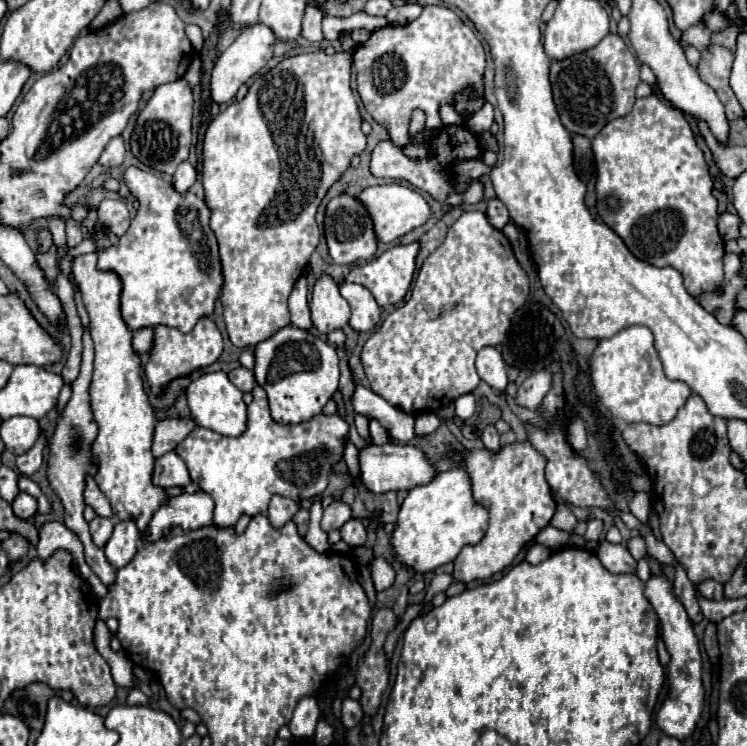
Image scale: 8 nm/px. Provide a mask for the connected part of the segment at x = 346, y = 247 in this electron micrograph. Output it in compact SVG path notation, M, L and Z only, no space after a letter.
M337 196L329 202L325 214L325 238L329 246L329 254L335 264L353 264L357 260L369 260L377 250L377 240L373 232L371 218L367 210L353 196Z

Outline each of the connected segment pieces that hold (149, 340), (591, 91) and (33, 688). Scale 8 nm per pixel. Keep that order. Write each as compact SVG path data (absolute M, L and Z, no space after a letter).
M143 328L143 330L137 330L133 334L133 348L137 354L147 354L151 348L153 348L153 330L151 328Z
M619 34L605 36L595 48L551 62L553 100L563 126L587 138L593 138L607 122L625 116L635 104L635 88L641 82L635 52Z
M35 682L25 688L15 690L7 702L5 710L17 718L21 718L29 728L41 730L45 724L45 714L47 714L47 704L49 700L57 696L55 690L51 690L47 684Z

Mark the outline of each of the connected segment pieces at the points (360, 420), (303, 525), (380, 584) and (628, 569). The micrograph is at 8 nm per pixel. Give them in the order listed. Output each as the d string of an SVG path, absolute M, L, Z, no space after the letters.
M357 413L354 423L359 435L365 442L367 444L372 444L371 439L369 438L369 420L365 416Z
M301 508L301 510L293 516L293 522L297 524L299 534L305 536L305 534L307 534L307 528L309 528L309 510L307 510L307 508Z
M375 558L371 562L371 578L373 578L375 590L383 592L383 590L387 590L393 584L395 572L393 572L393 568L383 558Z
M603 540L599 544L597 556L601 564L611 572L611 574L635 574L637 572L637 560L629 554L629 550L621 544L611 544Z

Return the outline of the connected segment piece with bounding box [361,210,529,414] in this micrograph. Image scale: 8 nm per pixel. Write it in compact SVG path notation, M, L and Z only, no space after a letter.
M465 212L447 232L447 238L445 242L423 262L421 270L419 270L419 276L415 280L415 286L413 286L413 294L411 294L411 300L405 302L401 308L397 308L395 312L391 312L383 324L377 328L375 334L371 334L371 338L365 342L363 346L363 352L361 352L361 362L363 362L363 368L365 368L365 374L367 374L367 380L371 382L371 390L379 396L383 396L387 402L391 402L395 408L401 408L409 414L417 414L419 410L423 412L433 412L449 402L453 402L455 398L459 398L461 394L467 394L467 392L473 392L479 384L479 376L475 376L475 356L481 348L485 346L497 346L497 344L503 344L505 338L507 338L507 330L511 326L511 320L515 316L515 312L525 304L529 296L529 278L525 274L525 270L521 268L521 264L517 262L513 250L511 250L511 244L509 240L505 238L505 234L497 228L493 228L487 220L487 216L483 212Z

